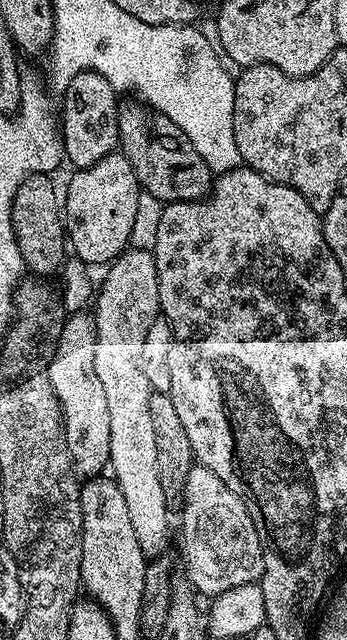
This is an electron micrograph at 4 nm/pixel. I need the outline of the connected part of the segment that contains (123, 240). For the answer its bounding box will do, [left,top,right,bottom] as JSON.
[62,151,141,266]

